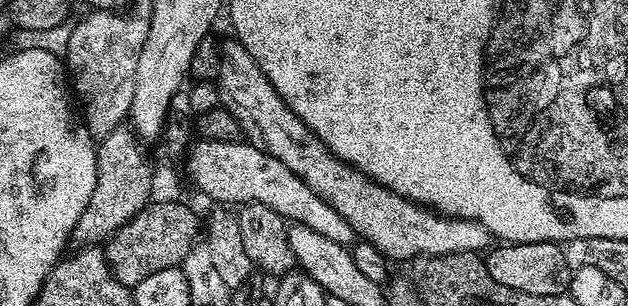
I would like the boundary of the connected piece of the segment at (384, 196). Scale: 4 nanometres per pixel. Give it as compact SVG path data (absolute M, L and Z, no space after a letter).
M229 38L226 44L220 45L221 50L221 74L219 77L220 107L226 108L241 124L244 139L254 144L260 152L271 154L271 158L279 158L287 170L299 174L327 206L335 209L340 216L351 226L351 230L364 243L377 249L382 256L393 260L405 260L411 262L417 256L442 256L443 254L459 254L460 252L484 253L490 247L491 237L484 226L477 220L460 220L454 216L443 216L426 208L424 204L416 204L413 200L403 198L399 194L390 192L389 189L375 182L369 176L364 176L359 169L352 164L343 162L323 141L312 132L296 114L285 104L280 94L271 86L267 74L259 70L259 62L247 54L247 50L236 38Z

